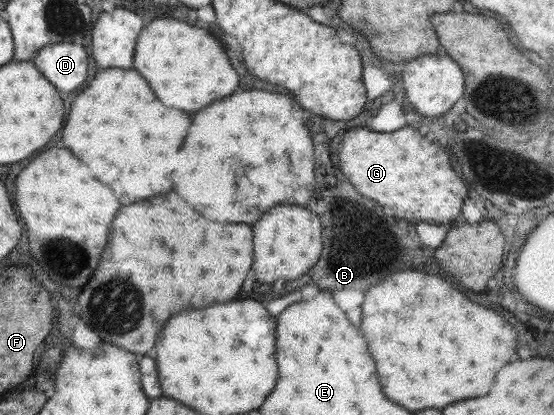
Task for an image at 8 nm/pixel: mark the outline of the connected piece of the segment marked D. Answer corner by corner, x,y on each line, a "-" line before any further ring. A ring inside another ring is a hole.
79,41
74,45
68,42
44,45
30,61
34,61
36,69
56,87
56,91
72,93
86,81
88,57

